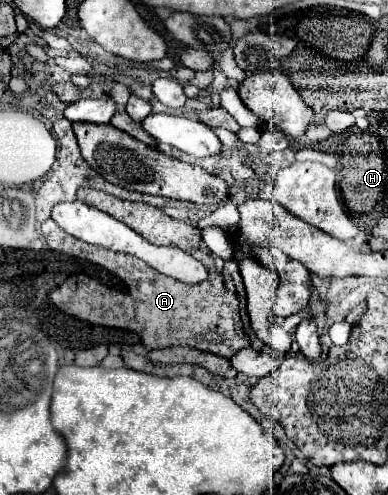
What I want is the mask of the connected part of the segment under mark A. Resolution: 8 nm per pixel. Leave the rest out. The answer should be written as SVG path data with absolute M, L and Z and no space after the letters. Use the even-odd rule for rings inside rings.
M53 219L43 223L43 235L49 247L57 253L67 253L71 257L87 259L95 265L105 267L123 281L123 289L107 287L83 273L71 275L61 287L51 294L52 303L59 309L93 325L103 325L117 329L135 331L141 335L147 349L163 349L171 345L187 345L199 351L207 351L225 359L231 359L239 349L249 345L249 337L241 327L239 317L239 299L235 293L229 293L223 283L223 275L215 269L215 261L207 249L197 249L197 259L207 267L209 277L197 285L185 285L173 277L165 277L151 269L149 265L133 259L125 253L115 253L103 247L89 245L67 235ZM117 293L129 293L131 301L117 301Z

